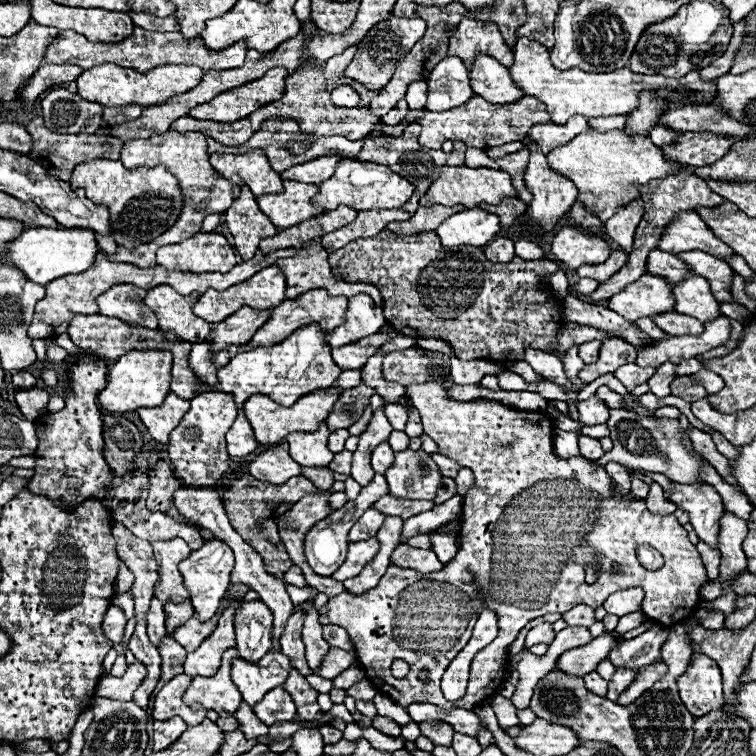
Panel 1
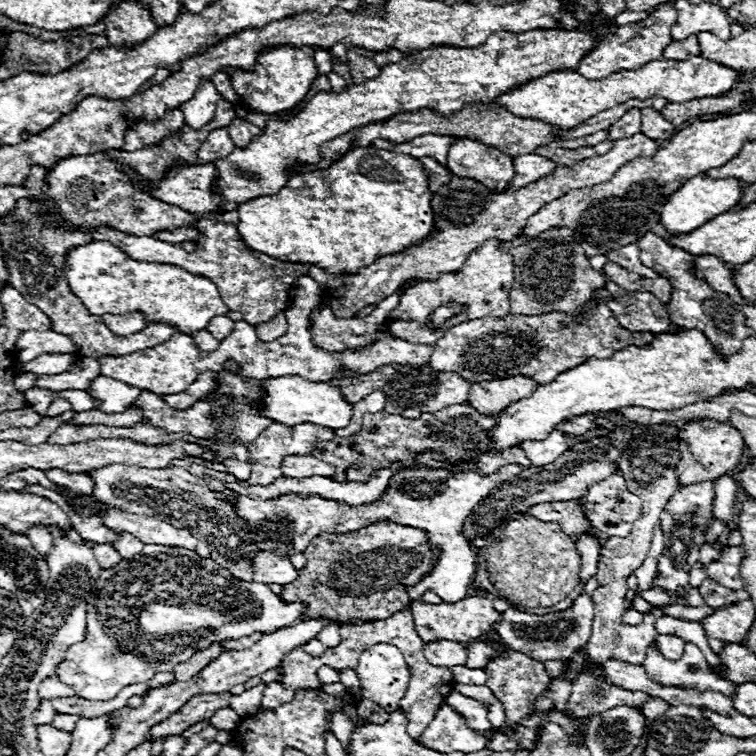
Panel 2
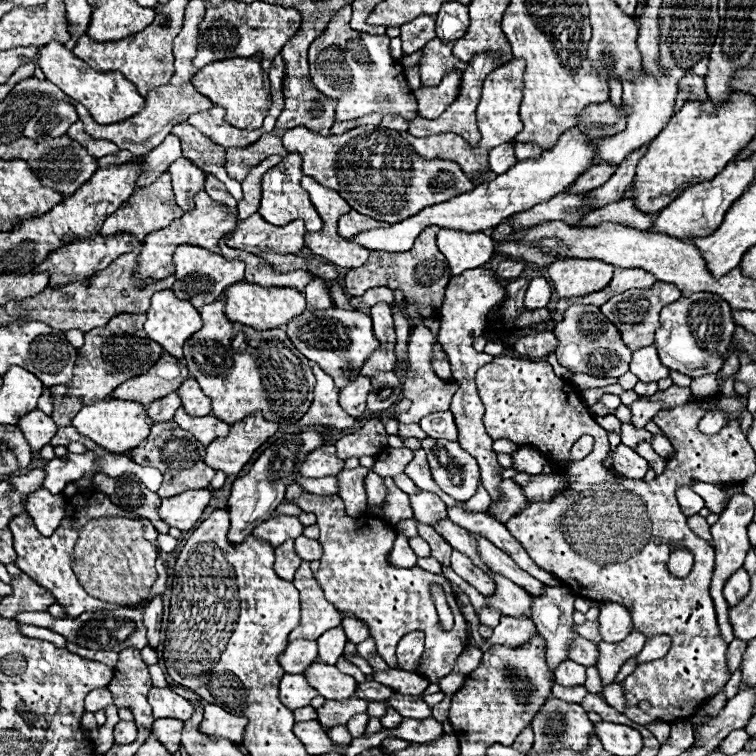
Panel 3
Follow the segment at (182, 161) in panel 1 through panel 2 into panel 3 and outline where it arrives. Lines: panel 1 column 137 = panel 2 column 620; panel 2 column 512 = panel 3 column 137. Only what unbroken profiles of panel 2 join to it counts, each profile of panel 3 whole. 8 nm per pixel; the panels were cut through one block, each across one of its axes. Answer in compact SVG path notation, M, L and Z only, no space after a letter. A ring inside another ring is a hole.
M164 172L154 184L144 186L144 188L136 188L132 198L128 198L114 214L110 214L100 230L102 236L112 236L116 232L132 232L138 240L144 240L148 234L166 228L172 220L180 218L184 212L180 210L180 206L174 200L174 192L172 192L172 184L170 184L170 174Z

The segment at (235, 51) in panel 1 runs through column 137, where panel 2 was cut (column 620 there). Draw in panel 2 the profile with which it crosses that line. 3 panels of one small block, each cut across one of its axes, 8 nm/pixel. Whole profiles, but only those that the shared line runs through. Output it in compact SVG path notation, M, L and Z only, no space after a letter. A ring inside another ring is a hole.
M660 4L644 22L636 22L630 26L620 26L614 34L606 32L604 28L594 28L594 26L580 26L578 30L598 30L602 42L598 48L590 50L588 56L584 56L580 60L578 66L578 74L582 74L588 80L600 80L610 76L612 72L620 72L620 70L628 70L628 68L638 68L642 64L648 64L652 60L660 60L662 58L662 50L664 46L668 46L672 42L670 36L670 28L676 22L678 14L672 6L668 4Z

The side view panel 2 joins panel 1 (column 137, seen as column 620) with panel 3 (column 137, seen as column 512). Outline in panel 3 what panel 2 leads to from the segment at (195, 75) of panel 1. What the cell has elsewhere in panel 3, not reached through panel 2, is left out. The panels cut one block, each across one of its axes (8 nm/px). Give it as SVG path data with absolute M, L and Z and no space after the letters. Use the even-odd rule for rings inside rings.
M52 42L52 44L46 44L44 48L40 48L38 66L46 74L46 80L54 82L72 100L84 104L90 110L90 114L94 116L94 120L100 124L122 122L124 118L132 118L134 114L138 114L144 108L146 100L138 94L136 86L124 78L124 74L94 70L84 60L76 58L72 54L72 50L64 48L58 42Z

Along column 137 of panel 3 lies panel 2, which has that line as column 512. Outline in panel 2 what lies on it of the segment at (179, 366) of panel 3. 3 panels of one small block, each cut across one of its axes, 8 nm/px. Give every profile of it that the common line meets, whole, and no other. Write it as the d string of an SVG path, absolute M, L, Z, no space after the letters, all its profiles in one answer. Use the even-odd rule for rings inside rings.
M510 376L504 380L472 384L468 404L480 410L480 414L494 414L516 400L528 398L536 390L536 386L538 386L536 382L524 376Z

